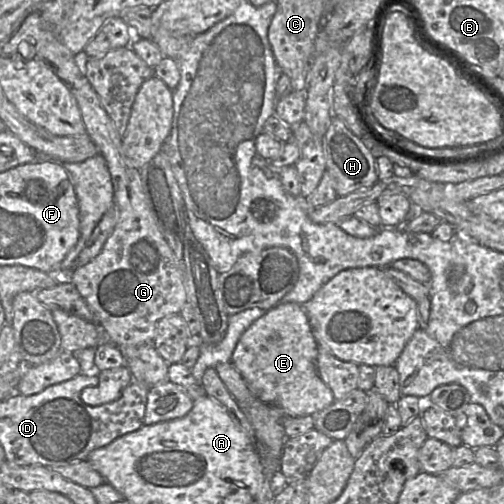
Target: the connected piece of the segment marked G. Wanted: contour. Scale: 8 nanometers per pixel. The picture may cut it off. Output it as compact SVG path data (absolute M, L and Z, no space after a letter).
M84 75L71 88L86 132L106 161L113 183L114 202L119 207L119 219L101 252L89 263L75 266L70 272L70 281L94 314L97 325L105 333L109 343L120 349L152 343L158 322L167 316L179 313L187 301L183 270L179 267L178 260L157 226L150 208L150 200L141 181L140 168L135 167L127 157L122 139L112 119L103 108L97 92Z

